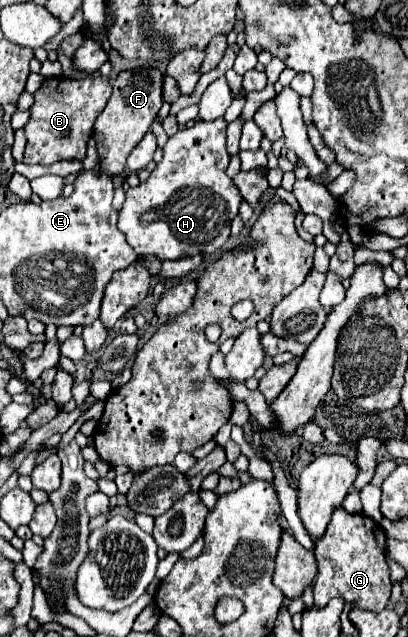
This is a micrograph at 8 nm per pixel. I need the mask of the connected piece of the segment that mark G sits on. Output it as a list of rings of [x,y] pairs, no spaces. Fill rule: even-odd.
[[[336,508],[322,538],[316,540],[318,574],[314,582],[314,604],[324,608],[332,598],[342,598],[354,608],[382,612],[390,598],[390,568],[386,560],[386,532],[384,528],[364,514],[348,514]]]

